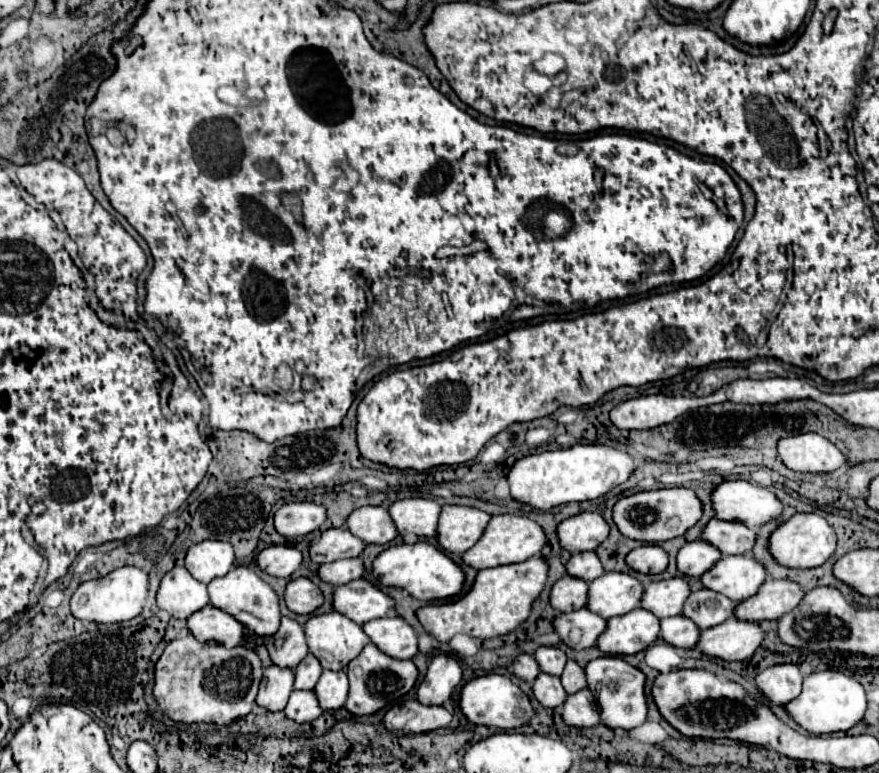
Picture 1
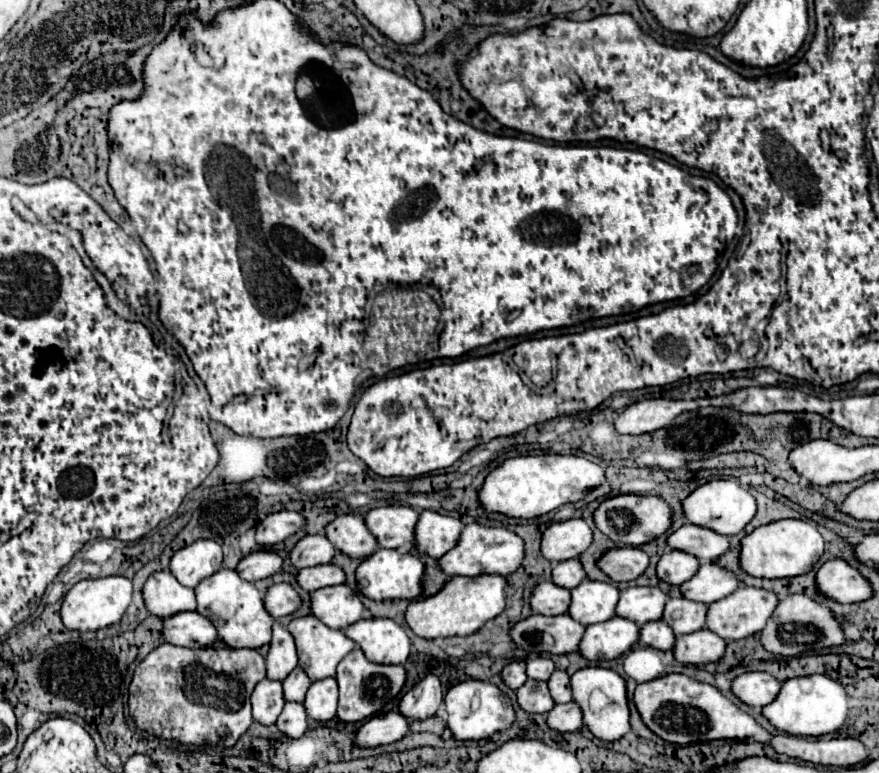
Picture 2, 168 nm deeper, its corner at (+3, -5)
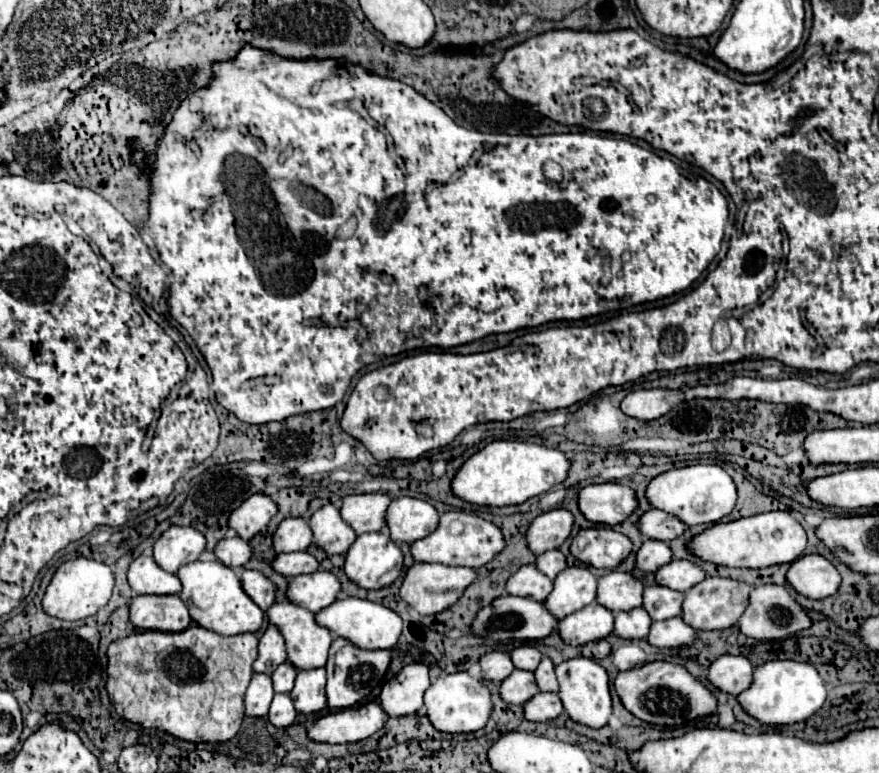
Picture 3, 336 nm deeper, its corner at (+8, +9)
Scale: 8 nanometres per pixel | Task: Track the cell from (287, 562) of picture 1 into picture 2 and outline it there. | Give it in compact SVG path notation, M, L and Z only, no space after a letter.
M258 550L258 552L244 556L240 560L236 572L248 582L256 582L256 580L268 578L268 576L274 576L276 572L280 572L282 564L284 564L284 560L276 552Z

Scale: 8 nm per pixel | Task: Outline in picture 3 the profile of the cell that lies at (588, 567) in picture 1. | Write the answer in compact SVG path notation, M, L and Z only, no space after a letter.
M549 550L549 552L543 552L537 556L535 566L539 568L539 572L543 572L545 576L549 576L553 580L567 564L565 564L565 556L559 550Z

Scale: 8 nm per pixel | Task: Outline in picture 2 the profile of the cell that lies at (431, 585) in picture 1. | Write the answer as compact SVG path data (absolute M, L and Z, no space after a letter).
M378 550L372 556L368 556L356 570L356 580L358 588L364 596L370 600L390 600L390 598L400 598L400 600L416 600L424 592L424 570L426 564L414 556L414 554L402 554L398 550Z

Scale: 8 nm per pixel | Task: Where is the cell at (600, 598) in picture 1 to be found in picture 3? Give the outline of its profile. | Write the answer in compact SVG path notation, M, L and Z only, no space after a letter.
M585 566L565 568L553 580L553 590L545 598L543 606L547 606L547 610L561 620L595 602L595 592L597 578Z

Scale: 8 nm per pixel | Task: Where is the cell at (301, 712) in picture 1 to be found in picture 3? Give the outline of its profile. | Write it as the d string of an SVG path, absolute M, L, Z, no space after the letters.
M275 694L271 708L269 708L269 722L277 728L285 728L291 726L295 720L297 712L293 706L293 700L289 694Z

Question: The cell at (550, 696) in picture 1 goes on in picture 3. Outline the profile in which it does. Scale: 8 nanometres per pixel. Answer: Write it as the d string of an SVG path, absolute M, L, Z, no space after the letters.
M513 670L511 676L507 676L499 686L501 700L507 704L525 704L537 692L533 672L527 670Z

